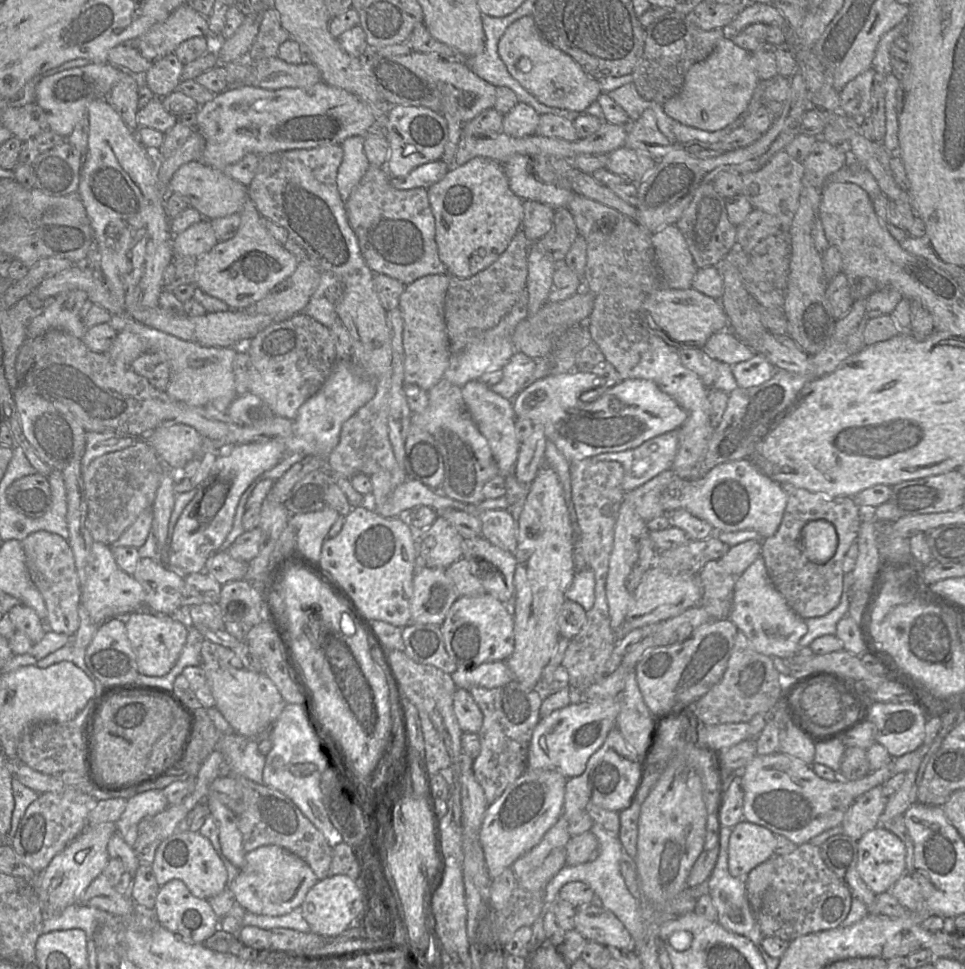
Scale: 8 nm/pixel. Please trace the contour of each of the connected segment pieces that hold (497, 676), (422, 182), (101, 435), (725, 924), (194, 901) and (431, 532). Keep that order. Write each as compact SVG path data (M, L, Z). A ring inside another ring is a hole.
M506 661L482 663L473 668L457 668L450 676L456 688L468 691L471 687L497 688L514 679Z
M438 160L423 164L413 169L407 176L390 178L391 185L399 190L409 190L413 188L428 188L443 179L451 167L445 162Z
M113 431L86 432L86 448L81 458L81 471L90 463L107 453L116 452L132 446L137 440L135 437L121 436Z
M721 826L718 833L719 855L716 865L708 881L708 894L713 906L717 910L717 922L726 930L748 938L759 950L764 936L757 923L754 912L751 910L746 895L745 879L731 876L728 870L728 844L732 829Z
M172 879L159 888L153 913L164 928L188 943L204 943L218 929L219 918L209 901L194 896L178 879Z
M438 517L435 522L427 529L422 530L421 534L416 540L416 557L420 557L424 561L424 568L447 568L452 563L456 562L462 557L462 542L464 538L459 534L459 532L449 524L447 520L443 517Z

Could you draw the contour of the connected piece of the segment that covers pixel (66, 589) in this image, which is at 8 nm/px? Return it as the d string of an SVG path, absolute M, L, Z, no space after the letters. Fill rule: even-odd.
M38 531L25 538L21 545L29 575L47 608L46 628L73 638L80 625L78 614L80 580L74 555L68 541L58 534Z

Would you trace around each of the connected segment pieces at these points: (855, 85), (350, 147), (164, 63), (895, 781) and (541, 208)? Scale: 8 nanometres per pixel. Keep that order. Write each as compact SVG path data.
M868 69L847 83L840 92L841 113L860 121L870 112L876 76L873 69Z
M352 136L341 143L343 159L337 172L337 186L345 203L369 168L364 152L365 136Z
M174 53L168 54L145 73L144 82L155 96L165 97L174 92L182 81L183 65Z
M904 772L898 773L882 786L877 786L856 798L842 820L843 835L858 841L865 833L876 828L888 799L900 788L904 777Z
M523 201L524 217L520 230L529 241L535 242L551 229L555 210L537 201Z

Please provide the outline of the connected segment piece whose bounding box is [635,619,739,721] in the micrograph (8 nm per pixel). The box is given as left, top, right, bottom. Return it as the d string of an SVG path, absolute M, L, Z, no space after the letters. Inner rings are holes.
M730 619L712 620L695 628L691 636L682 642L653 647L644 652L635 673L653 721L680 717L721 680L738 631Z

